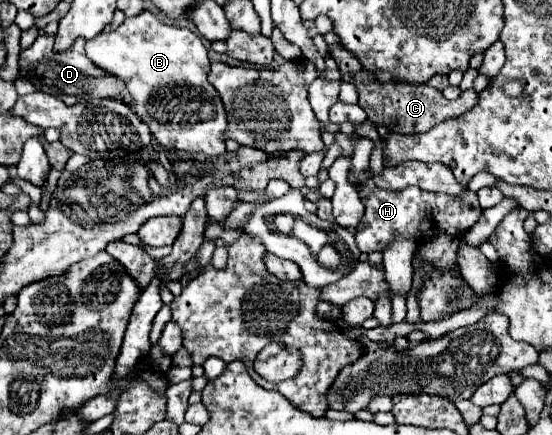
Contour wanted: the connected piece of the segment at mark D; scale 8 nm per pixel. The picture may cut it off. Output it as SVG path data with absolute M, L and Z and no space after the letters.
M41 35L35 39L35 43L21 51L19 55L19 65L21 65L21 77L31 81L37 91L45 91L49 95L59 97L61 101L65 101L67 105L75 105L79 101L91 101L91 99L117 99L123 101L125 105L131 105L131 95L127 93L125 85L109 75L103 73L97 65L91 63L91 59L87 59L85 55L85 43L87 39L77 39L73 43L73 47L65 53L55 53L53 51L53 35Z

